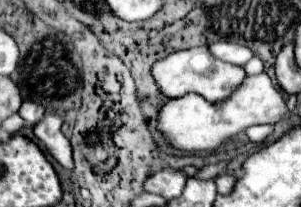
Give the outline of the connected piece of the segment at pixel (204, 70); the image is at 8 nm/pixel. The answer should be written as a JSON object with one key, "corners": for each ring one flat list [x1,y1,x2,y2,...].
{"corners":[[206,46,172,52,166,58,154,62,150,72,152,72,152,78,154,78,156,86,160,88,162,96,178,98,178,96,182,96,186,92,196,92,196,94,204,96,210,102,218,102,218,100,226,98,226,94,230,94,230,90,234,90,234,86,238,86,238,82,242,82,242,78,246,76,240,66,216,60,206,50]]}

